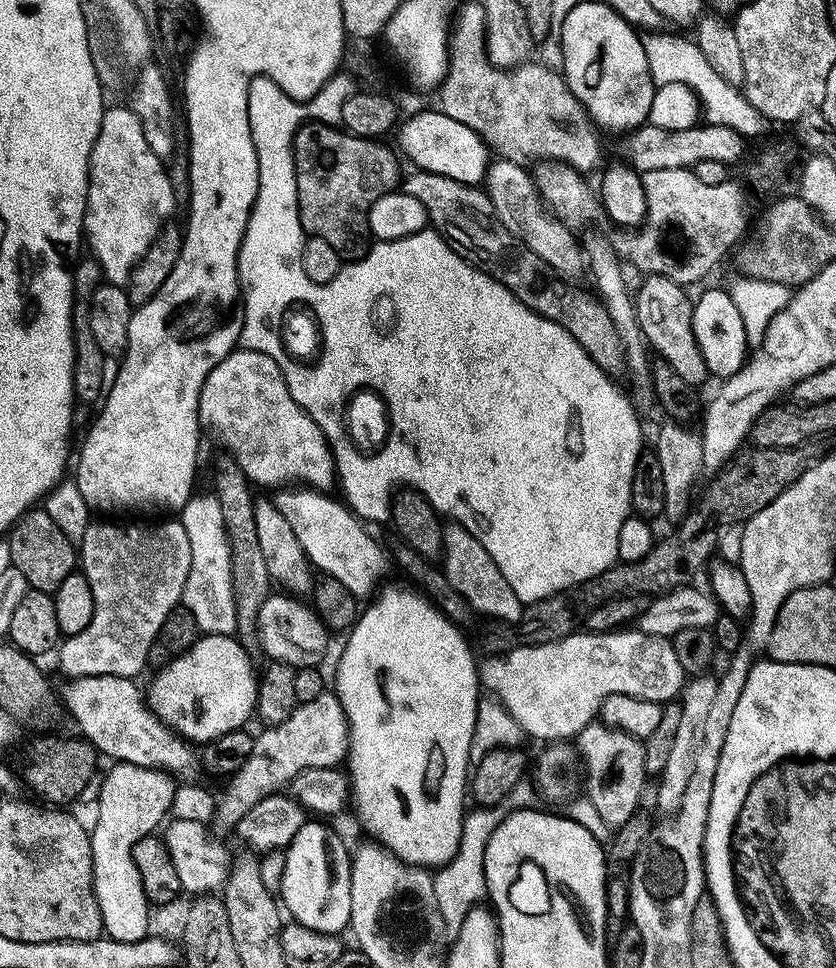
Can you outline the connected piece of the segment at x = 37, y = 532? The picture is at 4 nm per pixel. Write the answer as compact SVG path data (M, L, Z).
M36 506L24 513L7 533L6 539L10 546L12 567L22 570L26 577L29 589L37 592L55 593L58 586L67 576L77 571L78 548L77 545L51 520L43 507Z

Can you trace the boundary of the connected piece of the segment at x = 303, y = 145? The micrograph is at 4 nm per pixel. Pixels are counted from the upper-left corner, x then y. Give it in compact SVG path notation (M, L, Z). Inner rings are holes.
M319 122L301 124L292 140L292 157L296 172L298 214L305 233L314 238L322 238L327 244L334 246L334 250L338 250L338 254L345 261L359 260L370 247L368 211L371 204L387 192L397 191L402 184L402 160L393 152L377 139L353 136L340 126Z

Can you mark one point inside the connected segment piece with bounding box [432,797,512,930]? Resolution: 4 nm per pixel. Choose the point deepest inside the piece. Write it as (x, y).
(459, 885)

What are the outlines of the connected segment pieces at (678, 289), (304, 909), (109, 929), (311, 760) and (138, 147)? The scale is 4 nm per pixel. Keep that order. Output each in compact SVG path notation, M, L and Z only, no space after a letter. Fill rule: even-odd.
M647 275L642 286L635 293L634 303L637 322L651 351L671 366L681 381L688 387L698 388L709 377L708 367L696 346L693 336L693 301L681 285L661 275Z
M306 822L302 827L298 830L298 834L294 835L293 840L286 847L286 851L283 853L284 856L284 873L280 876L280 892L278 890L279 899L282 901L283 907L286 909L288 907L288 912L293 921L297 924L301 924L302 926L306 926L310 930L314 930L315 932L331 932L333 934L340 934L349 927L350 924L350 870L352 869L352 865L350 863L350 852L349 849L344 849L344 844L339 840L338 837L335 836L334 833L331 832L330 829L327 828L324 824L312 824L312 822Z
M119 762L111 767L100 784L96 829L93 827L90 832L94 894L98 898L98 910L102 910L106 936L118 942L132 943L148 936L147 916L150 909L146 890L142 890L142 877L134 866L134 842L143 836L153 835L165 823L172 811L177 781L159 768L143 768Z
M332 690L322 691L318 698L305 704L297 703L290 718L286 718L286 722L278 722L265 727L263 731L261 736L257 735L252 741L250 758L246 758L243 766L237 772L232 773L230 779L225 783L229 784L225 786L224 793L219 793L214 824L220 828L235 829L236 823L244 817L246 810L250 810L250 806L254 806L270 795L279 793L283 789L280 787L283 784L284 787L291 785L292 780L298 774L311 768L335 768L343 765L348 755L348 719L342 710L340 700Z
M105 107L102 126L88 159L88 201L84 211L84 235L91 259L101 268L103 279L110 284L127 285L136 263L150 250L160 229L169 223L168 215L176 208L176 196L172 193L174 181L165 161L158 159L154 150L146 146L146 134L142 134L142 122L131 107Z

